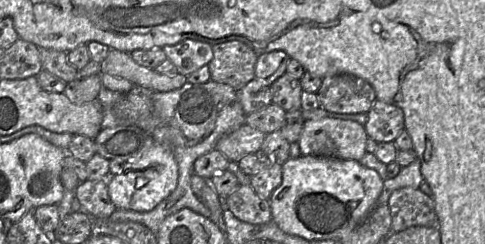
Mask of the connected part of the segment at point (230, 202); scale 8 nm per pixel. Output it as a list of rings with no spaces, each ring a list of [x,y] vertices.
[[[240,185],[224,204],[242,222],[265,224],[272,220],[269,200],[261,199],[250,185]]]

